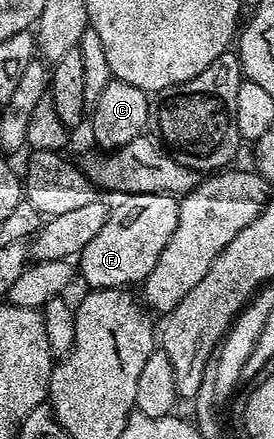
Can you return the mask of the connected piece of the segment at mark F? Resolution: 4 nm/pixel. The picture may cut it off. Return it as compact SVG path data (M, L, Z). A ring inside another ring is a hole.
M134 192L122 195L118 200L121 201L110 207L107 222L103 222L99 234L95 234L95 238L91 238L91 242L87 242L87 246L83 246L79 257L79 263L81 263L81 268L79 264L80 279L82 276L89 283L90 289L128 289L133 286L129 284L140 285L147 278L147 274L151 274L151 270L155 270L155 262L159 262L159 254L163 254L163 246L167 246L167 242L171 242L171 238L175 234L175 226L179 218L178 197L167 196L164 192L156 192L155 194Z

